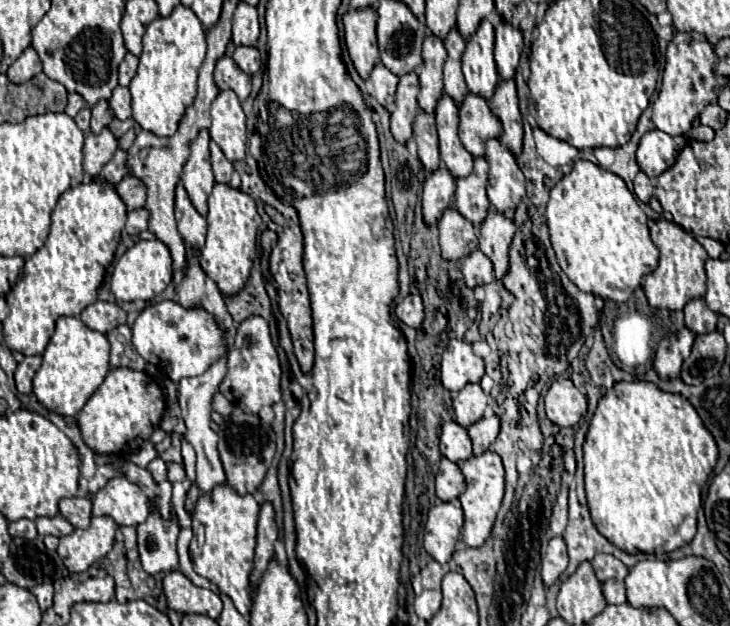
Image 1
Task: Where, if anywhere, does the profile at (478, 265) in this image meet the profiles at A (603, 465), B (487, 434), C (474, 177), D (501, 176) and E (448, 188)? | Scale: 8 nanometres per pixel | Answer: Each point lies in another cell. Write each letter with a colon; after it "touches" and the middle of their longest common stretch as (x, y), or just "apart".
A: apart
B: apart
C: apart
D: apart
E: apart

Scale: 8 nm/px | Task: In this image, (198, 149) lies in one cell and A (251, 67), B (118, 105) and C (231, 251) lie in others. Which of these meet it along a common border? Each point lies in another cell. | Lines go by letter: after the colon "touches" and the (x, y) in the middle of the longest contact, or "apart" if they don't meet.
A: apart
B: apart
C: touches (208, 197)

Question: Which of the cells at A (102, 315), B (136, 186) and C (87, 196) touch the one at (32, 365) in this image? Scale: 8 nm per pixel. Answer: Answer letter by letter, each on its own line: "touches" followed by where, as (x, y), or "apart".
A: apart
B: apart
C: touches (33, 355)

